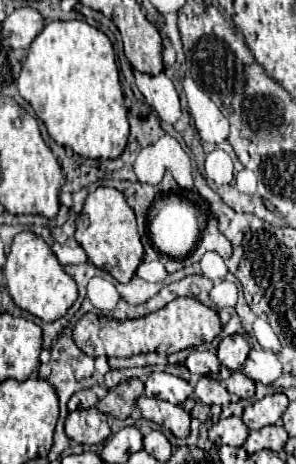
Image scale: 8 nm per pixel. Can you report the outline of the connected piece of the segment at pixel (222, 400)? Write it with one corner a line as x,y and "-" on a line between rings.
200,377
200,381
194,385
194,399
202,405
226,405
228,391
218,381
210,377

